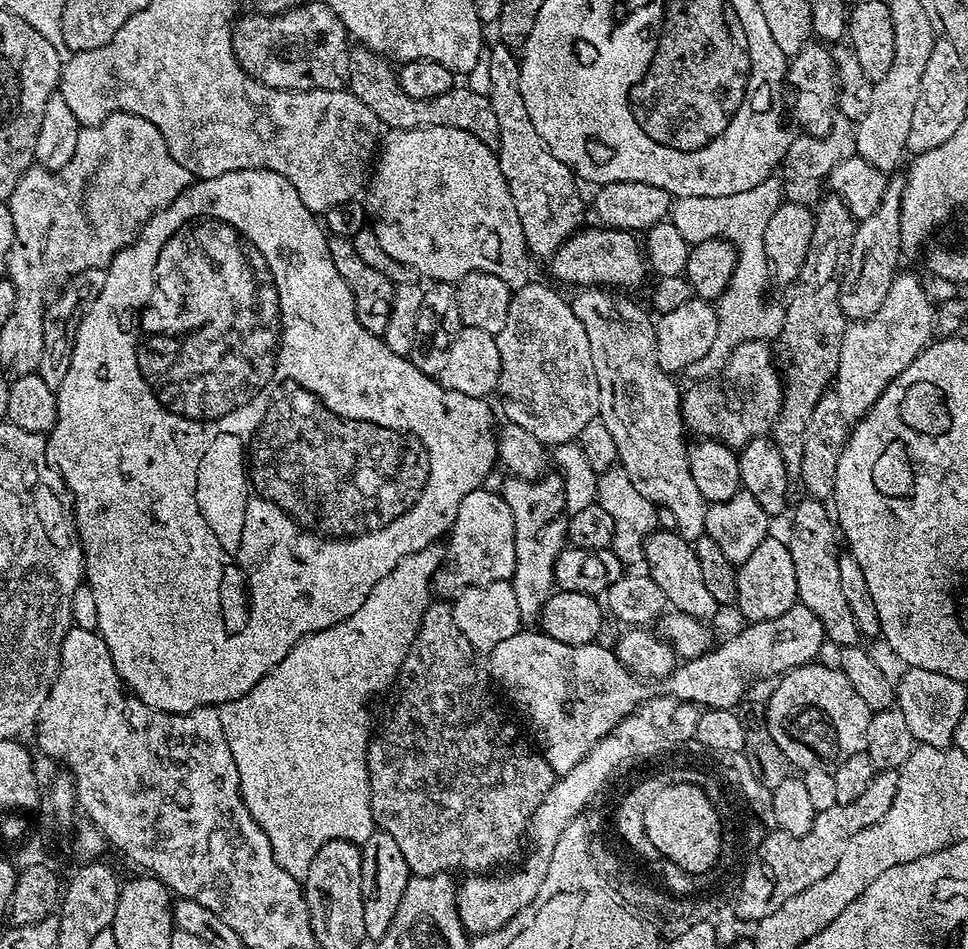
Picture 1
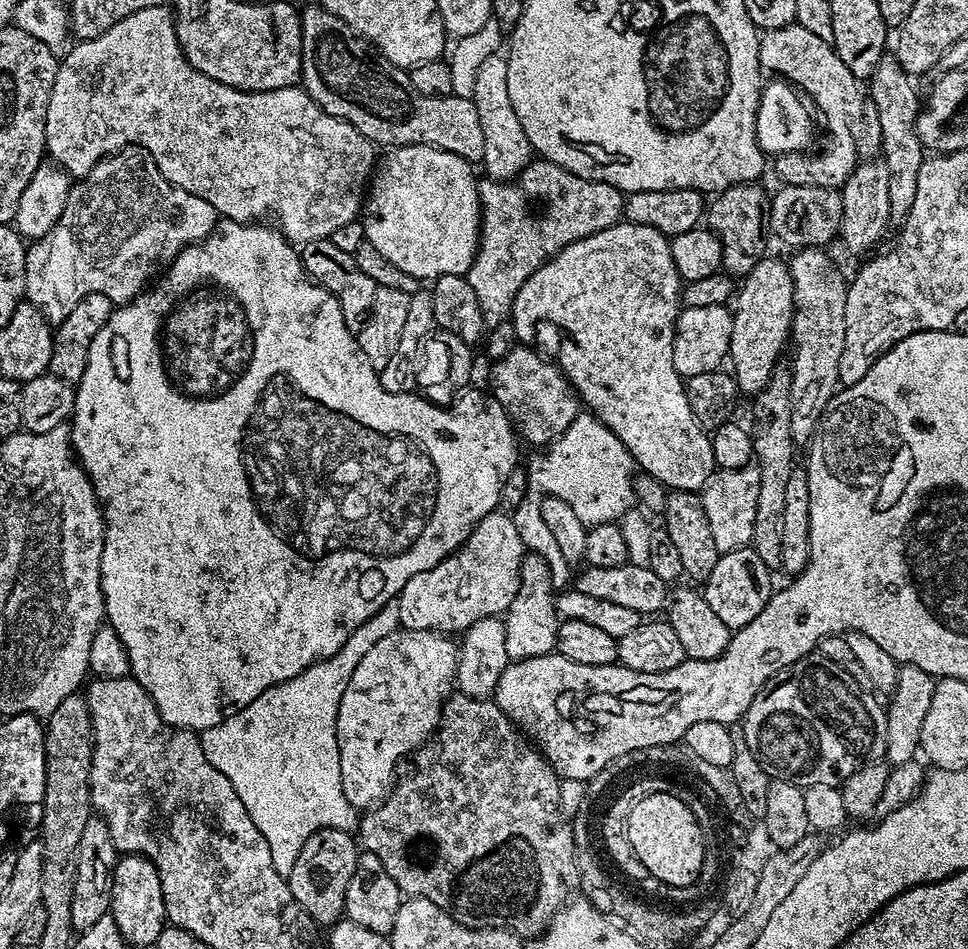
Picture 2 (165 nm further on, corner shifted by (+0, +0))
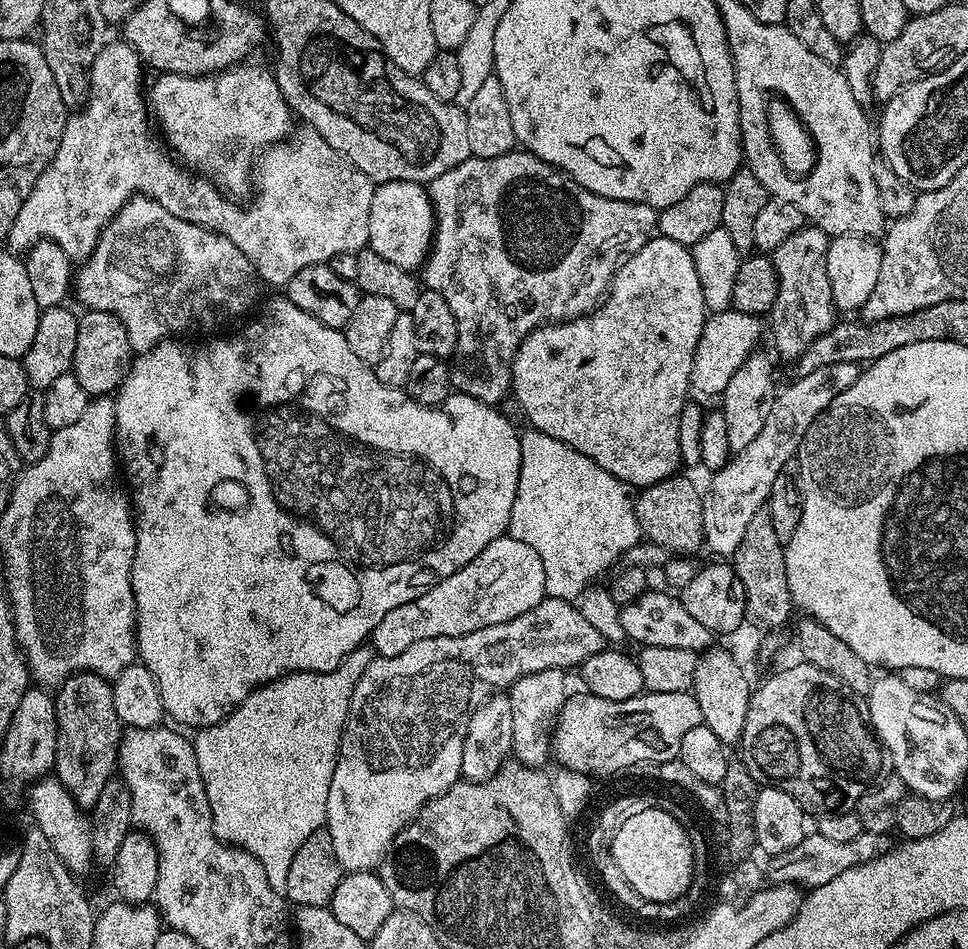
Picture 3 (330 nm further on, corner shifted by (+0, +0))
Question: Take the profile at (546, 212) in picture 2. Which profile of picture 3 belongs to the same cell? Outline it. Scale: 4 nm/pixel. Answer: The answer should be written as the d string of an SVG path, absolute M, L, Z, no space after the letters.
M513 150L498 158L478 158L471 155L466 162L446 170L446 174L430 181L427 189L432 200L436 226L432 233L432 247L428 250L428 259L422 265L422 284L427 291L440 292L442 298L446 298L446 304L450 306L450 310L454 310L454 318L458 322L458 342L450 360L452 387L459 395L478 398L478 402L493 406L499 405L499 400L504 395L509 395L512 386L512 363L526 337L542 324L576 320L600 307L608 289L612 287L612 277L616 275L617 268L628 257L642 250L642 246L646 246L646 242L652 239L658 228L657 209L638 202L626 202L594 194L553 164L547 164L527 150Z

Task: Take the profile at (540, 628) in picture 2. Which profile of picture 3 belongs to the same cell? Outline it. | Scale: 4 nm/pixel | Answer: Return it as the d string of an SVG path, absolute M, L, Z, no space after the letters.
M562 668L538 670L534 674L526 674L520 680L515 680L512 687L507 689L506 695L510 698L510 710L514 721L511 755L527 768L543 769L544 763L552 756L550 729L555 725L556 716L570 695L564 676L566 672Z

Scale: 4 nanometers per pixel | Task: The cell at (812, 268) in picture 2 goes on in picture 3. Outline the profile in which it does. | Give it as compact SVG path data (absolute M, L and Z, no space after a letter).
M805 226L790 234L777 248L770 253L770 259L774 270L778 274L778 298L774 298L774 306L770 313L772 320L772 340L776 343L774 352L789 362L800 359L800 355L826 330L830 330L832 325L837 323L838 309L834 302L834 294L830 294L830 274L826 274L826 250L828 249L829 236L824 231L815 226Z

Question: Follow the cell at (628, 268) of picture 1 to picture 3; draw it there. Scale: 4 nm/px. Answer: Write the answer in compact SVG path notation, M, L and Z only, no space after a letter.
M659 234L653 235L651 240L642 246L627 260L621 263L612 277L612 287L608 289L604 303L600 307L580 316L576 320L565 320L542 324L535 328L522 342L517 350L512 363L512 386L511 391L516 392L516 400L524 411L527 423L537 428L542 434L550 434L558 438L558 442L566 442L574 450L586 454L602 470L614 474L614 478L621 480L623 484L639 490L647 488L649 484L656 484L667 476L675 476L681 471L680 468L680 415L684 412L684 399L690 396L690 377L694 366L694 350L698 350L698 338L702 338L702 326L706 319L706 309L702 298L702 286L698 286L698 270L694 270L692 253L687 247L670 238Z

